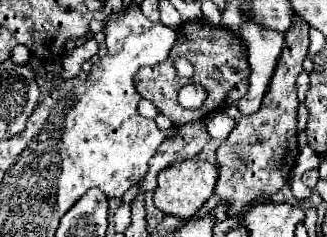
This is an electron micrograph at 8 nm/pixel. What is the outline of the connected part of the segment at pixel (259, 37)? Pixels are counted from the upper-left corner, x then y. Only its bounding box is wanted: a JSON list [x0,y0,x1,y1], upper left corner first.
[237,16,285,114]

